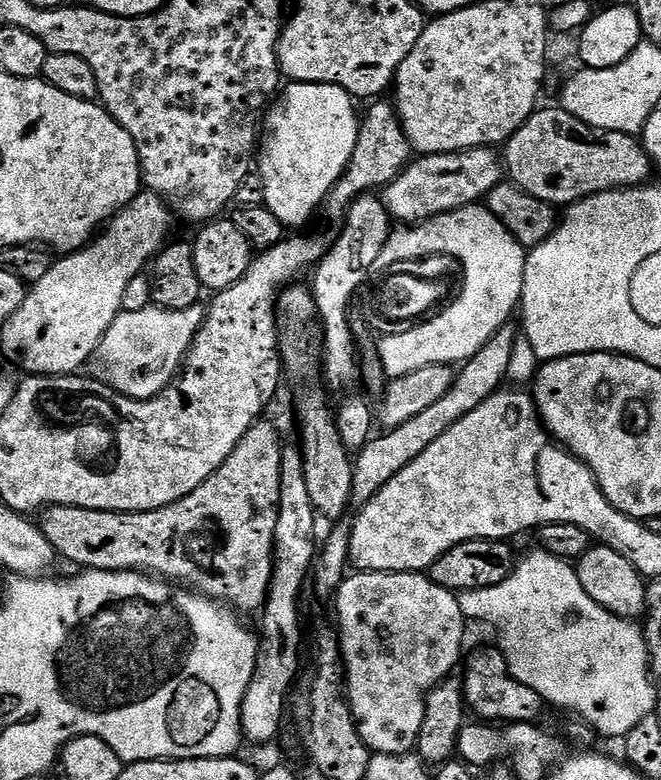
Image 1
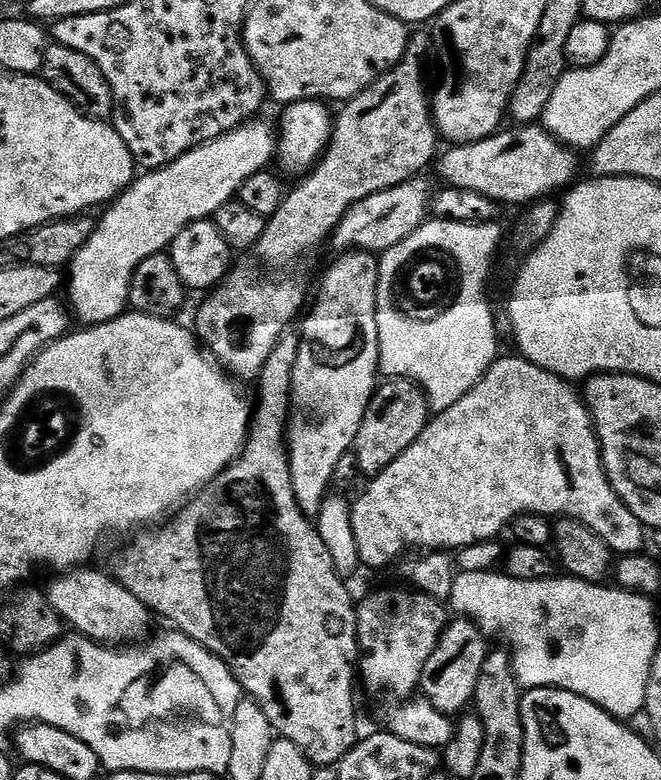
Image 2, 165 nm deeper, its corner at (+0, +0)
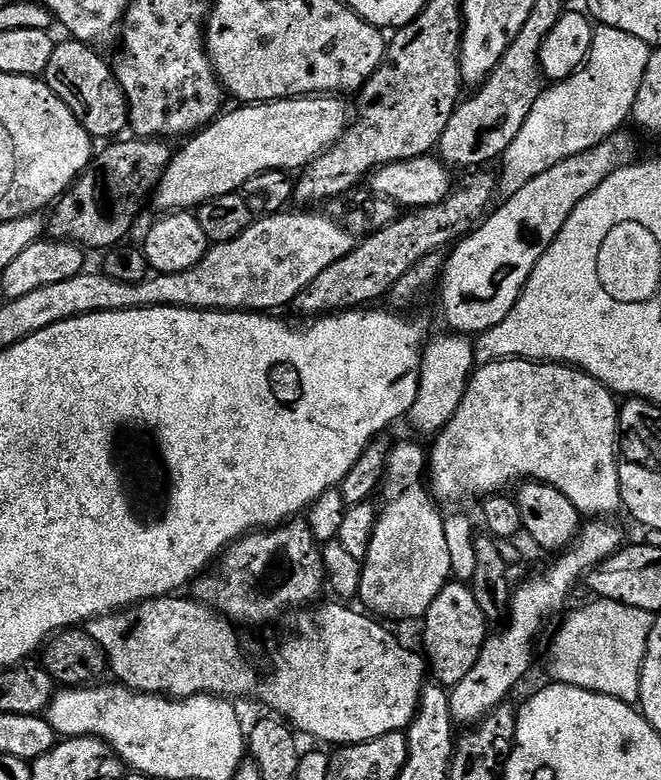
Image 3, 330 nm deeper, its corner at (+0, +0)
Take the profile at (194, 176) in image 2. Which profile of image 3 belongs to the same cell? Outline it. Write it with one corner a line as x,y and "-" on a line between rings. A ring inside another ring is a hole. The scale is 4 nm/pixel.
336,94
322,96
297,96
294,100
273,100
270,104
250,104
236,106
233,112
225,111
207,128
201,128
187,141
184,149
173,155
166,174
162,174
160,184
154,190
154,204
165,213
177,210
195,210
207,200
218,198
222,194
240,192
254,174
262,174
266,170
303,170
321,156
325,150
335,146
348,130
347,99

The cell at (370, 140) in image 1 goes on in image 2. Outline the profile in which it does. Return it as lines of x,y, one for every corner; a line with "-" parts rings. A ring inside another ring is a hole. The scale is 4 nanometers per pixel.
416,30
409,35
408,38
408,49
406,50
406,54
390,69
390,71
385,72
384,75
379,76
378,79
373,82
369,88
366,90
362,90
359,94
354,97
352,100
347,101
343,105
344,108
339,113
338,111
335,113
333,122
332,122
332,137
328,139
328,145
326,146
326,150
321,154
319,160
316,161
315,168
312,169
311,172
301,175
299,179
295,181
296,189
289,191
287,195
285,195
284,201
282,202
282,206
278,206
278,210
275,214
270,217
267,217
268,225
266,226
266,230
262,234
262,238
259,242
256,243
254,249
254,255
257,256
258,259
261,260
262,263
265,264
268,268
240,268
237,267
235,271
231,273
225,279
224,283
219,285
207,297
208,301
205,302
204,305
201,306
200,309
196,312
196,328
194,327
195,335
198,337
201,345
215,359
218,361
221,368
225,370
231,370
233,373
236,372
252,372
252,374
258,374
262,370
262,366
266,366
266,358
270,358
270,353
274,351
274,346
278,346
278,338
282,336
282,334
289,329
292,318
299,312
300,307
301,310
305,307
304,304
304,276
299,272
298,269
293,268
308,252
312,252
316,247
319,246
320,243
327,241
329,237
333,235
336,231
336,227
340,225
342,222
342,218
344,215
348,213
352,207
356,205
359,200
365,200
366,198
370,198
374,194
378,194
382,190
390,190
394,186
398,186
399,184
406,183
407,180
415,180
417,177
421,175
420,172
424,167
427,166
428,163
431,162
432,159
435,161
437,159
436,156
436,140
438,141
438,133
436,130
436,121
432,118
432,101
430,99
430,84
428,88
428,84
424,81
424,63
427,62
428,56
430,60
430,53
433,51
432,47
432,38
431,35
427,31
424,30

